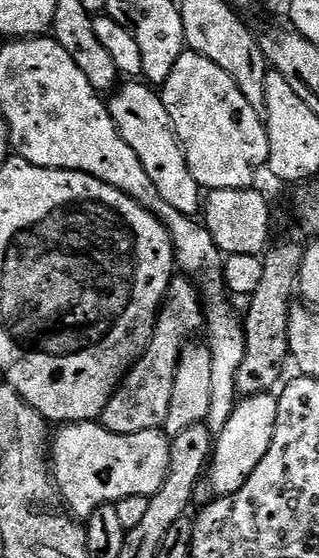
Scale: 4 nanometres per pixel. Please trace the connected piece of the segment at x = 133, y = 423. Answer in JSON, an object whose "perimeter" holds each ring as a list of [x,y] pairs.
{"perimeter":[[[175,277],[169,282],[147,349],[137,358],[103,409],[99,422],[111,433],[130,435],[164,428],[181,350],[192,340],[189,338],[203,327],[203,303],[197,300],[197,291],[188,282],[192,283],[185,277]]]}

